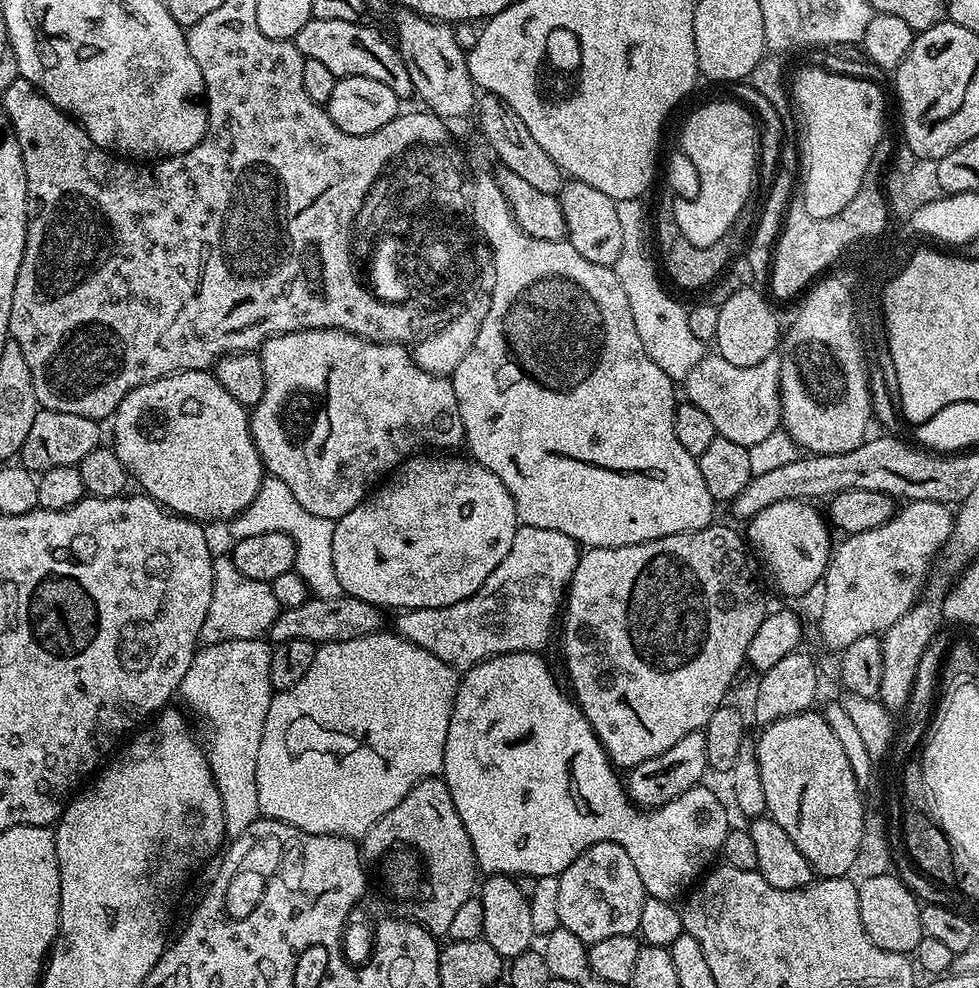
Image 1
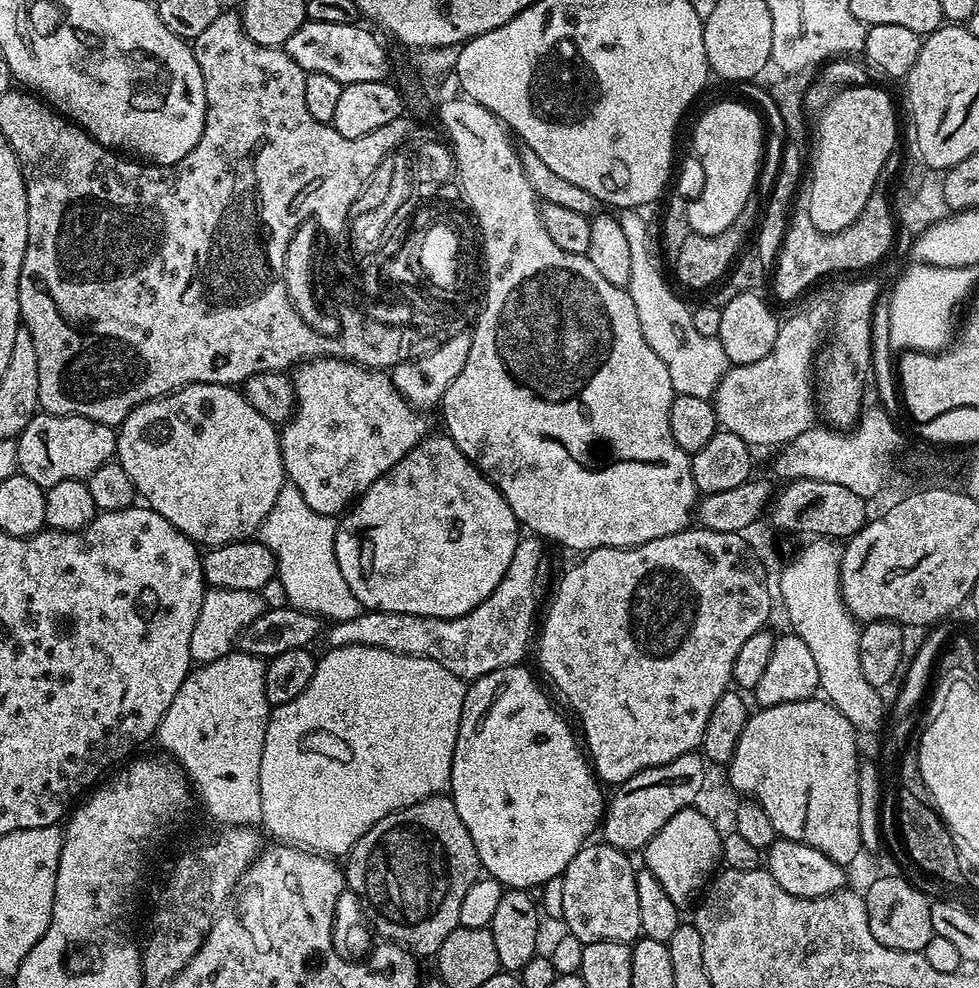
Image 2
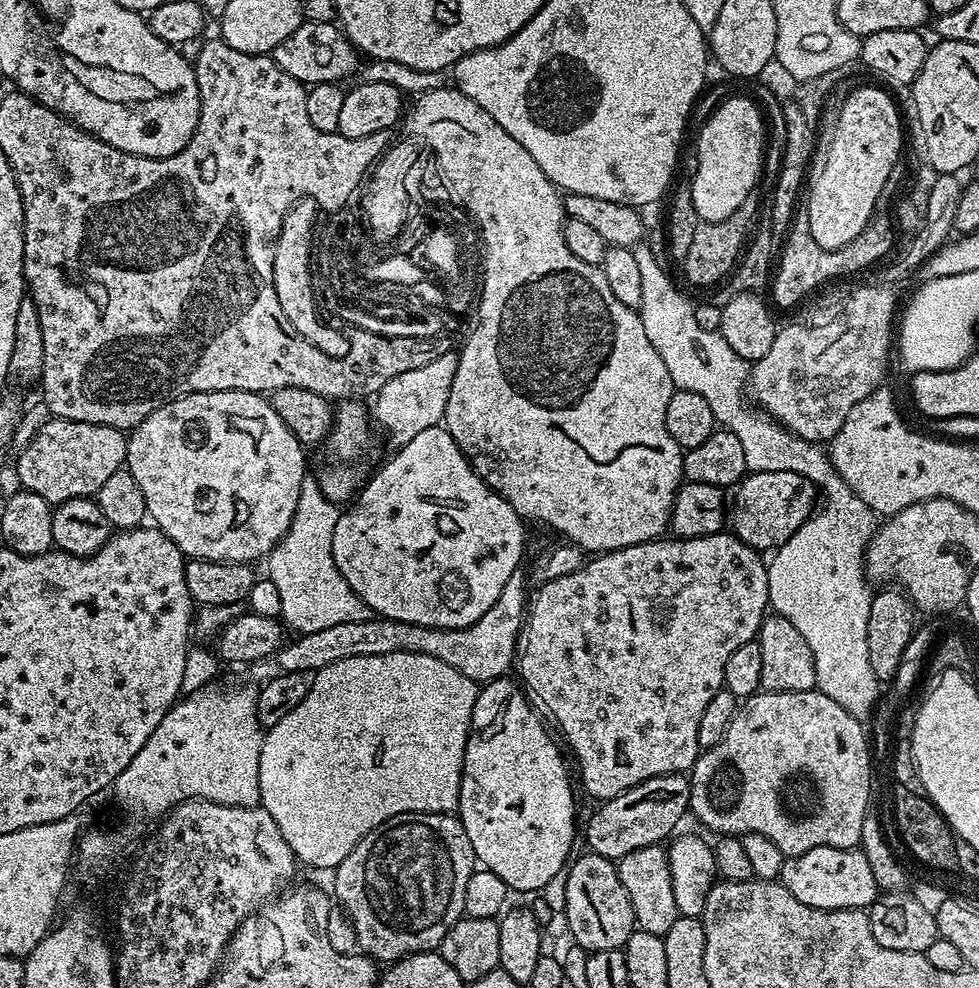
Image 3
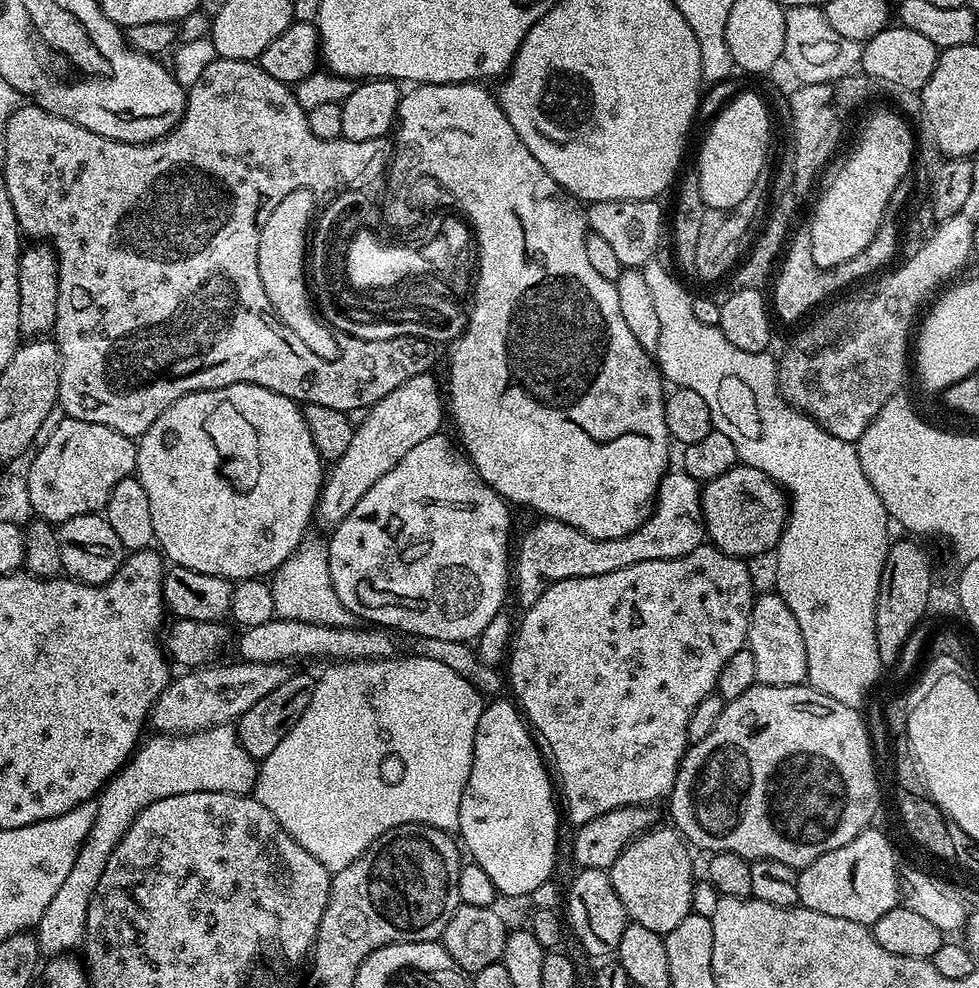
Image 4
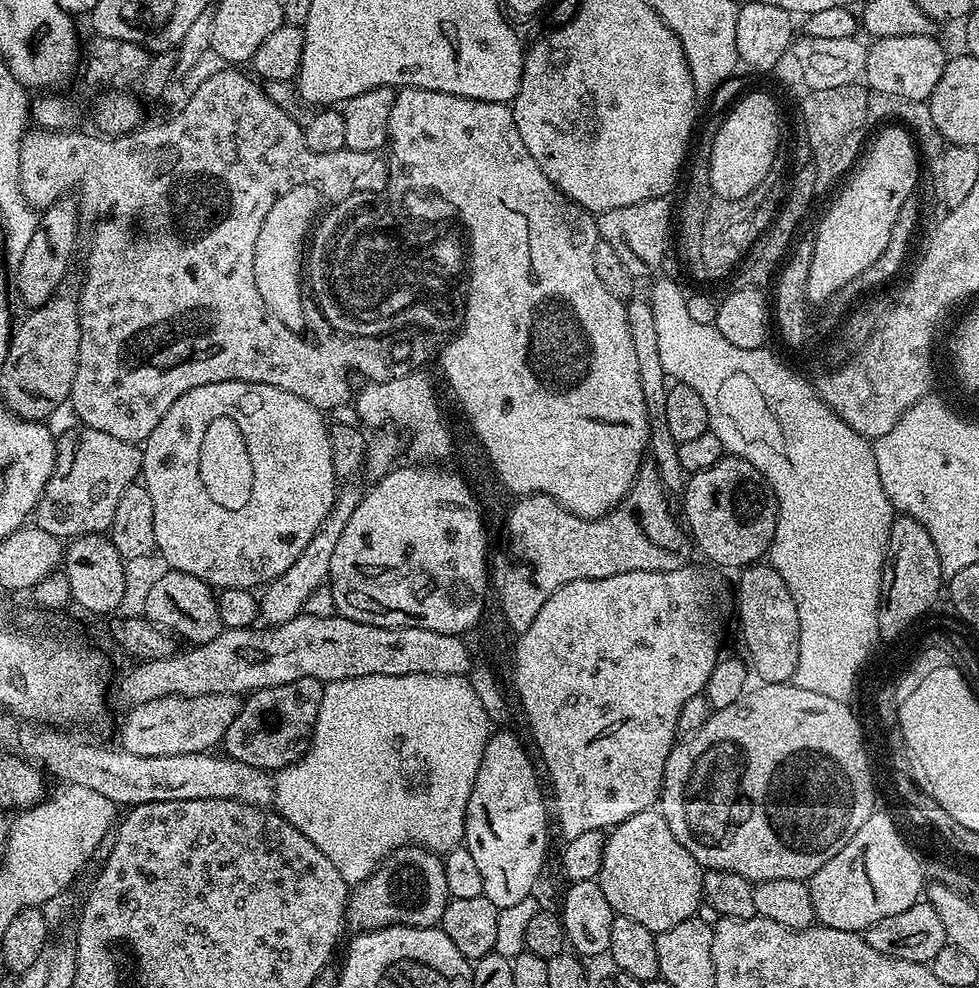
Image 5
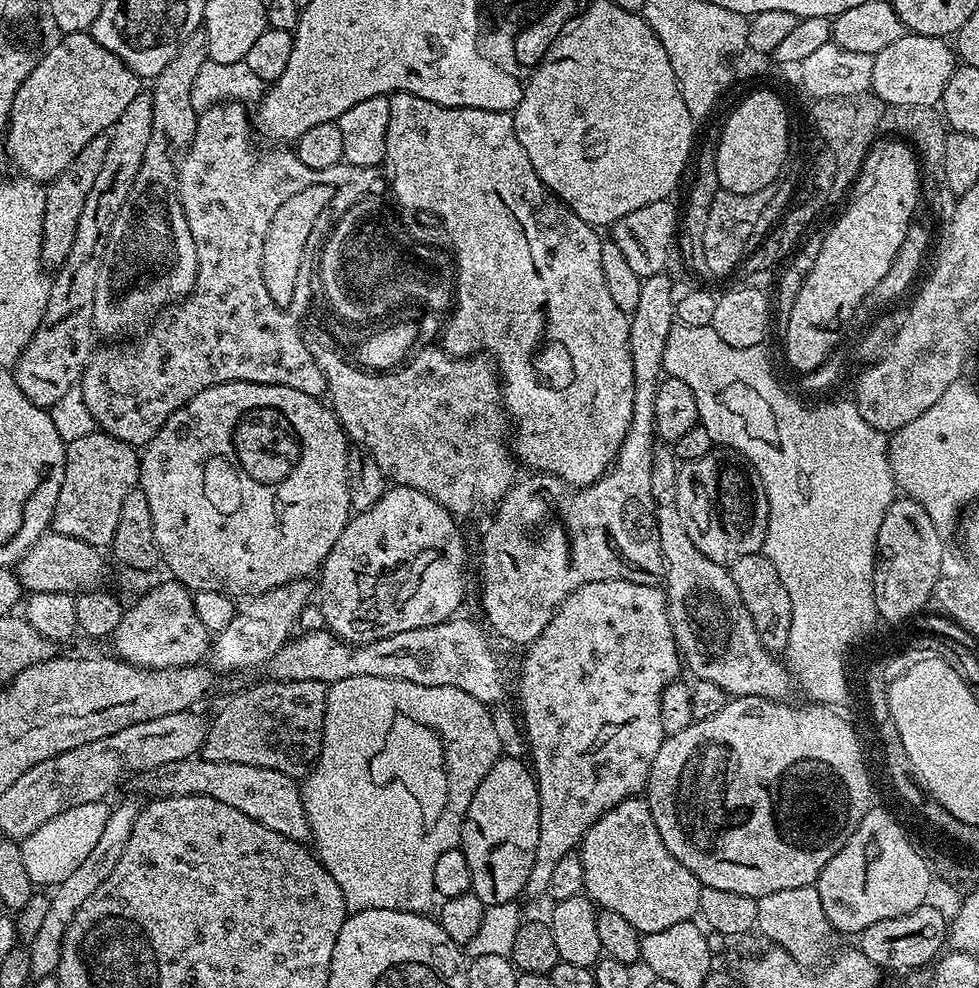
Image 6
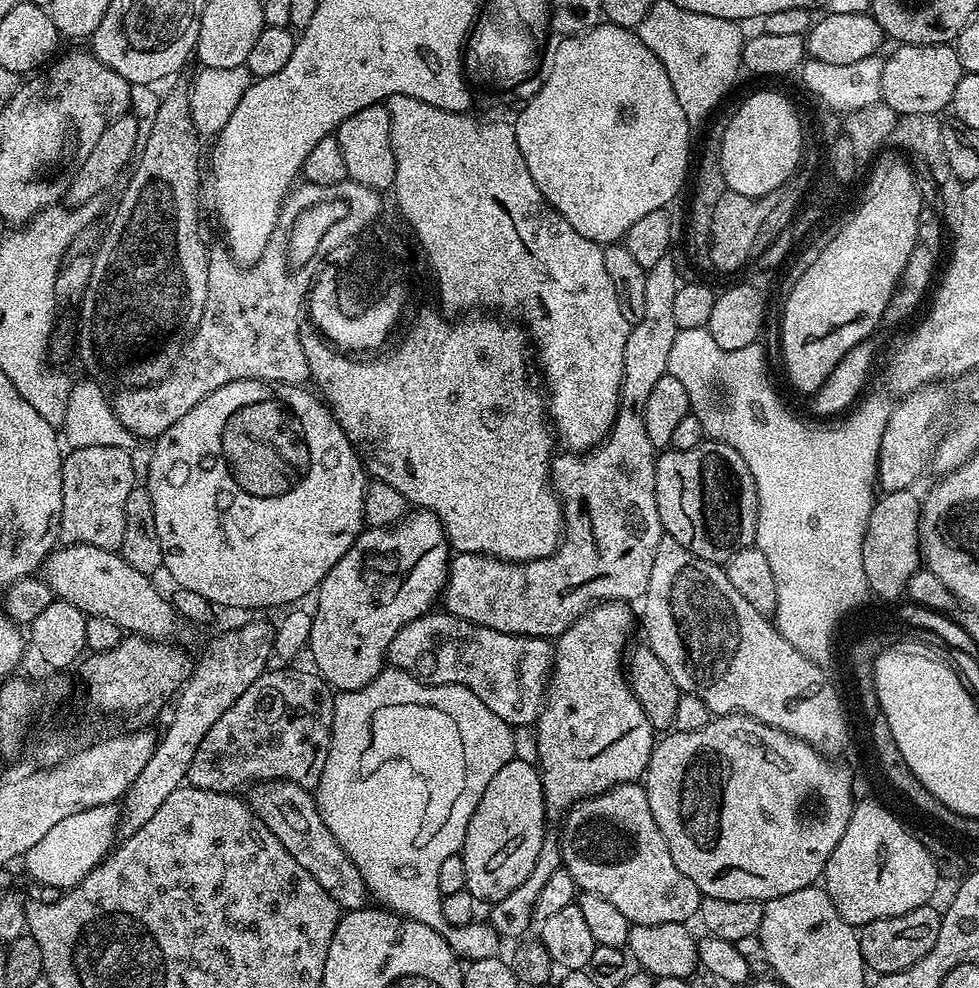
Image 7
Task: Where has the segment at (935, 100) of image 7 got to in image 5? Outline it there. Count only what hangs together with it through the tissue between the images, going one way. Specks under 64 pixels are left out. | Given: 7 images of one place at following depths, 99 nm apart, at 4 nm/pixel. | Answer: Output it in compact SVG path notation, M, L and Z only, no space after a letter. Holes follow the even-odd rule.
M935 35L919 36L918 38L882 38L872 40L868 44L868 57L864 67L863 79L872 92L882 94L898 94L901 98L929 100L934 94L934 86L938 86L938 78L942 78L942 70L947 66L949 57L944 56L944 48L936 41Z

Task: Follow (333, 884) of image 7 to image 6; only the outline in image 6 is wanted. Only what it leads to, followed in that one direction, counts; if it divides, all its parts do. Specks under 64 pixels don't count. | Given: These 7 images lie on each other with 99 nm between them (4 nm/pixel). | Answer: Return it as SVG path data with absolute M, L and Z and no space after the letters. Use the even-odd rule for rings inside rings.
M195 756L163 763L162 766L148 772L139 773L136 780L139 790L148 792L147 795L154 798L161 796L215 798L286 838L304 842L310 836L301 785L293 777L278 770L242 763L210 762Z

